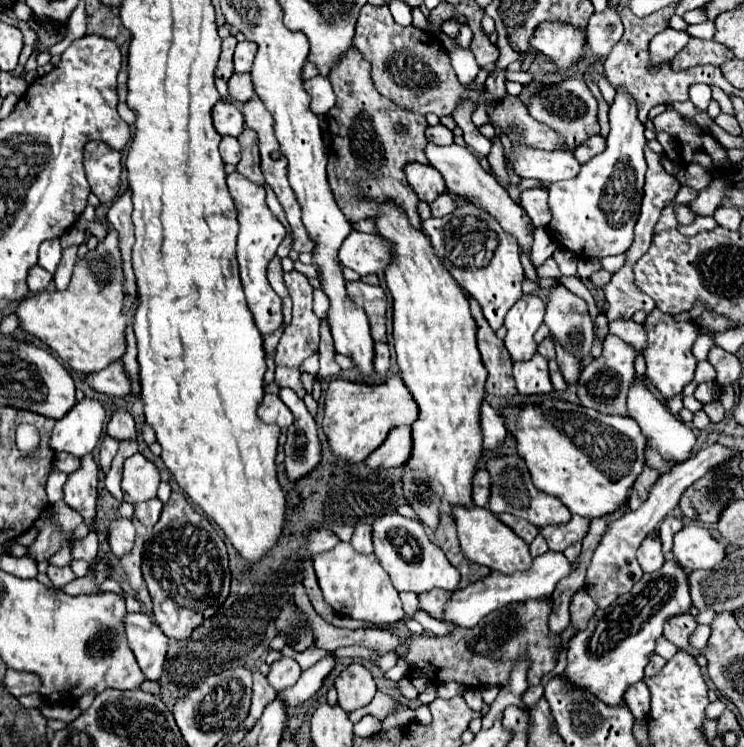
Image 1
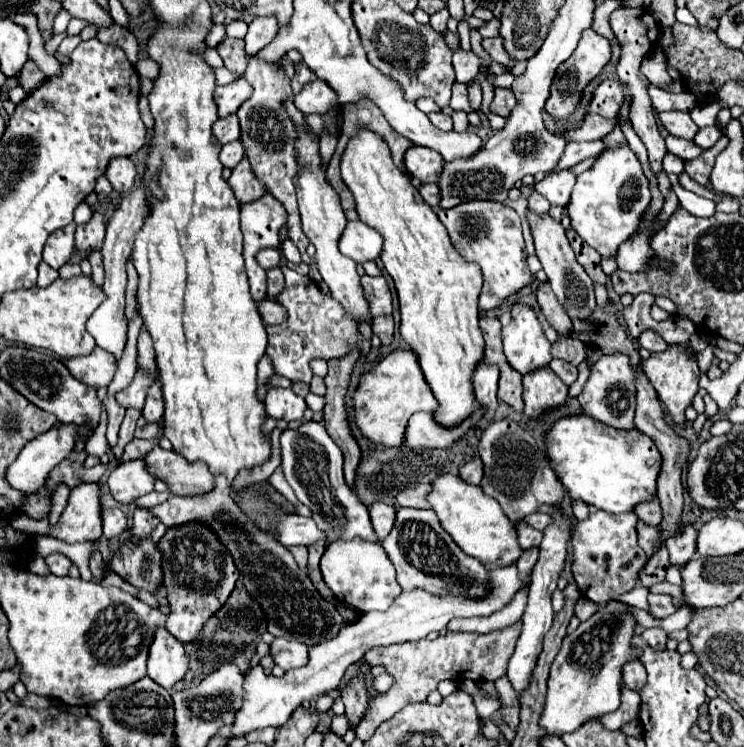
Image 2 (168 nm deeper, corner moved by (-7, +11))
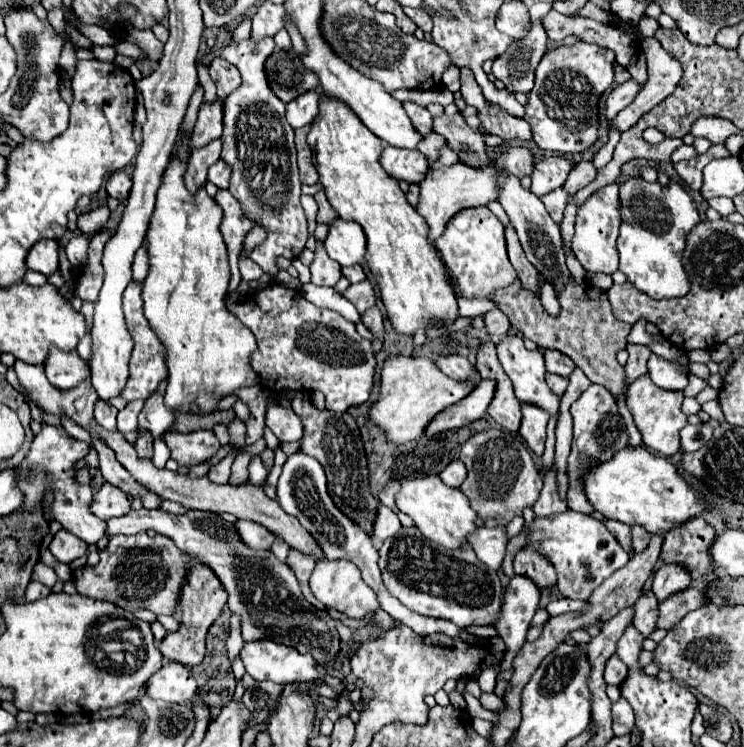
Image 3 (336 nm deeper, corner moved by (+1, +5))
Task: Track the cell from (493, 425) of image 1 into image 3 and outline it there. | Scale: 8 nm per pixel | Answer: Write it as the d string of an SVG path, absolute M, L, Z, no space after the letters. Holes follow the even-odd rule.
M459 354L435 356L433 362L441 368L443 374L447 374L447 376L453 378L453 380L459 380L459 382L473 382L473 384L479 384L479 382L483 380L481 374L477 372L475 364L471 364L465 356L459 356Z

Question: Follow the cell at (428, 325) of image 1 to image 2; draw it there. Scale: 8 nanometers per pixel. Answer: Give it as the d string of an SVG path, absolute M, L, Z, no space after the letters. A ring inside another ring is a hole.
M359 130L351 140L349 144L345 146L343 150L343 156L341 156L341 178L345 182L345 186L349 188L349 192L353 194L355 198L355 210L359 214L359 220L369 224L371 228L375 228L381 236L383 236L383 250L381 250L381 262L383 262L383 268L387 270L387 274L393 278L395 282L395 288L397 288L397 296L399 296L399 312L401 312L401 336L403 340L411 346L411 350L419 356L419 364L421 364L421 370L425 374L425 380L427 384L431 386L435 398L439 400L439 410L435 412L437 416L437 422L443 424L443 426L457 426L459 422L463 422L473 410L475 410L475 396L473 396L473 386L471 386L471 374L475 370L475 366L479 364L479 360L483 360L483 334L481 334L481 328L479 328L479 306L477 306L477 298L479 298L479 292L481 292L481 284L483 284L483 276L481 276L481 270L477 268L477 264L465 260L451 244L449 240L449 232L447 228L441 224L441 220L437 218L437 214L433 212L433 208L429 208L429 204L425 204L425 200L421 198L419 190L411 184L411 180L407 178L407 174L403 170L399 170L391 158L391 152L389 152L389 146L381 140L381 136L377 136L375 132L371 130Z

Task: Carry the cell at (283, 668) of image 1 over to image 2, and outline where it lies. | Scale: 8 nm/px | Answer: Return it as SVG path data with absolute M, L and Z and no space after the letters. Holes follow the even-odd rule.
M275 638L269 644L269 654L273 656L273 662L279 664L283 670L301 668L309 660L305 644L295 640L285 640L285 638Z

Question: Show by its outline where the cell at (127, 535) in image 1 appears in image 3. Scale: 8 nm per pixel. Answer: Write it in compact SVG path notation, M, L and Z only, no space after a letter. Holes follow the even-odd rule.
M45 424L43 430L35 436L29 454L25 456L25 460L21 464L21 482L23 482L21 486L25 490L25 502L23 502L21 508L33 510L37 504L41 504L45 484L51 484L55 488L53 520L59 520L63 524L63 528L71 530L73 534L77 534L87 544L97 544L99 538L105 536L105 526L107 524L91 512L91 488L89 486L79 486L73 480L73 476L75 476L73 464L83 460L87 450L89 450L87 442L71 440L65 434L65 430Z

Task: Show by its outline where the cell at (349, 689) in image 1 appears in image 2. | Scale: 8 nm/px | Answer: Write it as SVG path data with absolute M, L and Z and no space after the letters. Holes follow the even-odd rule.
M363 674L353 678L351 684L347 684L347 688L341 692L341 698L345 704L345 716L349 720L349 728L355 728L361 722L365 706L369 702L369 694L363 686Z

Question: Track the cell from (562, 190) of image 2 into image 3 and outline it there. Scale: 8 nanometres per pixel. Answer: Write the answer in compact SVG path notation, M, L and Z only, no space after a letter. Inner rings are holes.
M581 160L581 162L577 162L577 164L571 168L571 172L569 172L569 176L567 176L565 184L563 184L563 190L565 190L567 194L575 194L575 192L579 192L583 186L587 186L587 184L595 178L595 174L597 174L597 170L593 168L593 164Z

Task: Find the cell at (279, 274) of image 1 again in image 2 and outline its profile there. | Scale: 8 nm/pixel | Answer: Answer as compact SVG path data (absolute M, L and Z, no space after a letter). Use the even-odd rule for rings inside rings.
M265 248L265 250L259 250L259 252L257 252L255 260L259 262L261 268L271 270L271 268L275 268L275 266L281 262L281 256L279 256L279 252L277 252L275 248Z

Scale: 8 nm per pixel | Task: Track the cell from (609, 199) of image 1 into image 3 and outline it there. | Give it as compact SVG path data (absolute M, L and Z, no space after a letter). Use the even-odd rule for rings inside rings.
M611 182L597 192L593 192L579 208L577 208L577 218L575 218L575 236L573 236L573 252L581 266L587 272L603 272L603 274L613 274L619 264L619 254L615 240L619 236L619 226L621 226L621 198L619 198L619 184Z

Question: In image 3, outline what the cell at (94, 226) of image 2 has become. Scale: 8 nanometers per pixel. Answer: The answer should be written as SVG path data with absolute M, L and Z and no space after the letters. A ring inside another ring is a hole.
M109 208L91 210L91 212L79 216L79 220L77 220L77 230L79 230L83 236L91 238L93 234L97 234L97 232L105 226L107 218L109 218Z

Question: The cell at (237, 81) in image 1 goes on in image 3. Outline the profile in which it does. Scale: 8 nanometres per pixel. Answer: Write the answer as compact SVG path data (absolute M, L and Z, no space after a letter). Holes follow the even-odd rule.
M223 98L215 102L203 102L199 108L199 118L195 122L195 132L191 136L193 148L201 148L211 140L219 138L223 132Z

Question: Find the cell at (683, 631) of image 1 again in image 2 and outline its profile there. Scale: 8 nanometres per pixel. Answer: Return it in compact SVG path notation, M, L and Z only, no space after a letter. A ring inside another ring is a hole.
M649 594L649 614L655 620L667 618L675 612L675 606L671 604L671 596L663 596L663 594Z

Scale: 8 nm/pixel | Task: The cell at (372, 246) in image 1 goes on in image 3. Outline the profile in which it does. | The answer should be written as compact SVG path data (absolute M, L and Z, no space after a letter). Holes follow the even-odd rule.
M337 218L329 226L329 234L325 238L327 254L337 260L341 266L353 266L365 260L365 234L361 226L355 222L345 222Z

